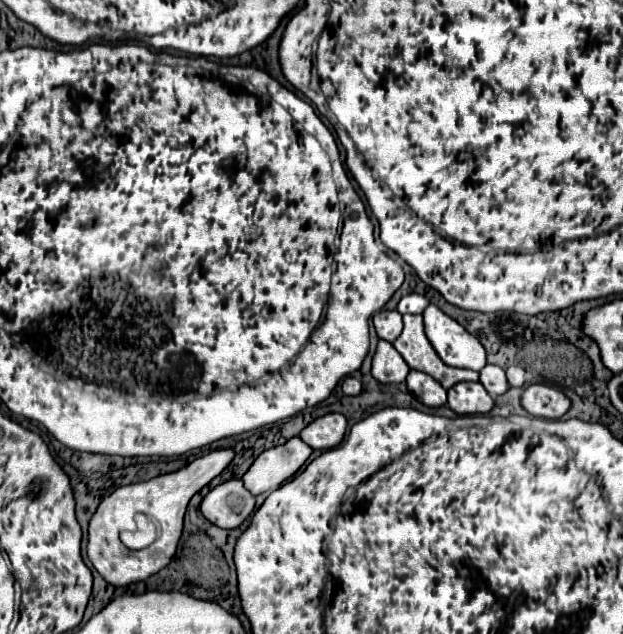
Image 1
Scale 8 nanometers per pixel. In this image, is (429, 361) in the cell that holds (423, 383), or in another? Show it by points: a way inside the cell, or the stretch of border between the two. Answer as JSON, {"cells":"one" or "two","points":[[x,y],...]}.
{"cells":"two","points":[[410,369],[429,374],[447,391]]}

